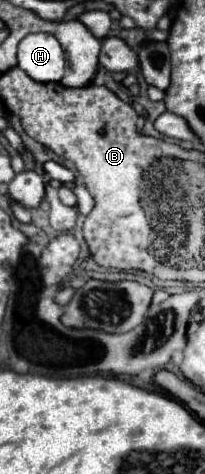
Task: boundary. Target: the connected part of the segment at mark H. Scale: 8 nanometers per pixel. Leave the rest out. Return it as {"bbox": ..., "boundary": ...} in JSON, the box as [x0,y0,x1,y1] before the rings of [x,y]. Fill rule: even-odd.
{"bbox":[17,33,67,83],"boundary":[[[31,33],[23,37],[17,59],[17,65],[37,83],[61,81],[67,67],[59,41],[47,33]]]}

